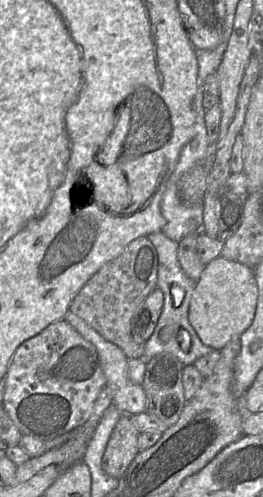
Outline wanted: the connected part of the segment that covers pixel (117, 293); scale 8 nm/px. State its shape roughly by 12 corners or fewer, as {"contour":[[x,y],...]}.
{"contour":[[148,236],[131,241],[81,288],[70,311],[144,354],[131,320],[157,287]]}

